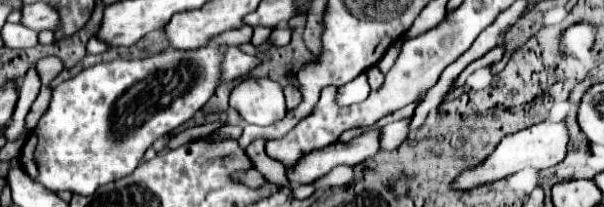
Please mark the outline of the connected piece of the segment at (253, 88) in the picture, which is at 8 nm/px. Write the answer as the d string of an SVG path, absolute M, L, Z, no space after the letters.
M245 78L231 90L229 104L247 124L269 126L285 118L283 90L269 78Z

